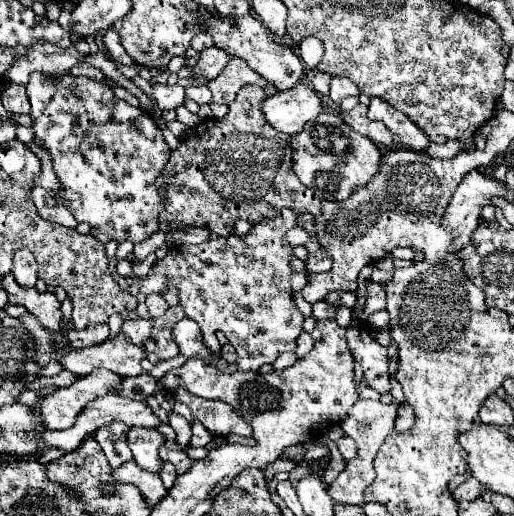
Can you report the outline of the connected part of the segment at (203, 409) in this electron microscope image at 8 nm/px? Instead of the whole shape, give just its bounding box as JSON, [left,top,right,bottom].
[170,388,252,436]

